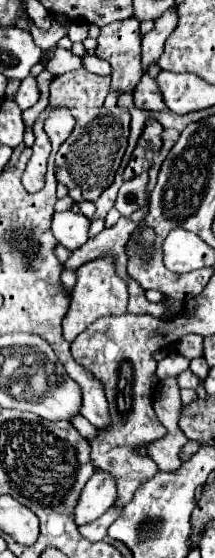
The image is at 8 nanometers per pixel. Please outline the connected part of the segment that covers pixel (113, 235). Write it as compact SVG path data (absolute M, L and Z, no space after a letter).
M147 205L141 207L139 211L135 211L133 215L129 217L121 217L117 221L117 225L109 227L109 229L103 229L99 235L95 235L93 239L89 239L83 247L75 249L71 253L71 257L67 259L65 263L65 269L69 271L75 271L77 267L81 267L83 263L91 261L91 259L97 259L97 255L117 255L117 267L119 271L123 273L125 265L127 265L127 259L125 259L125 251L123 251L123 245L127 243L131 231L145 219L145 211L147 211Z

